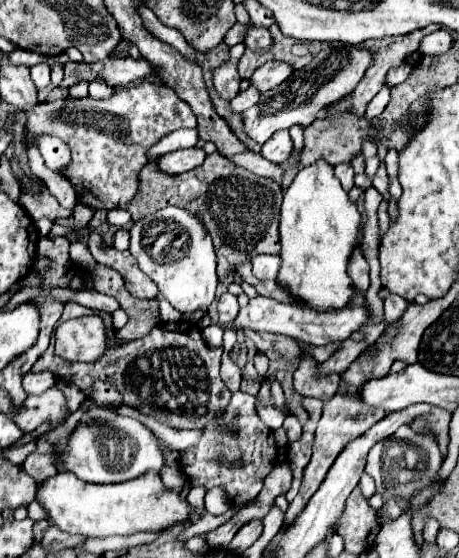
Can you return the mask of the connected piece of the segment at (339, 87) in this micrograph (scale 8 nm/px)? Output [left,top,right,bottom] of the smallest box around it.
[243,46,373,144]

